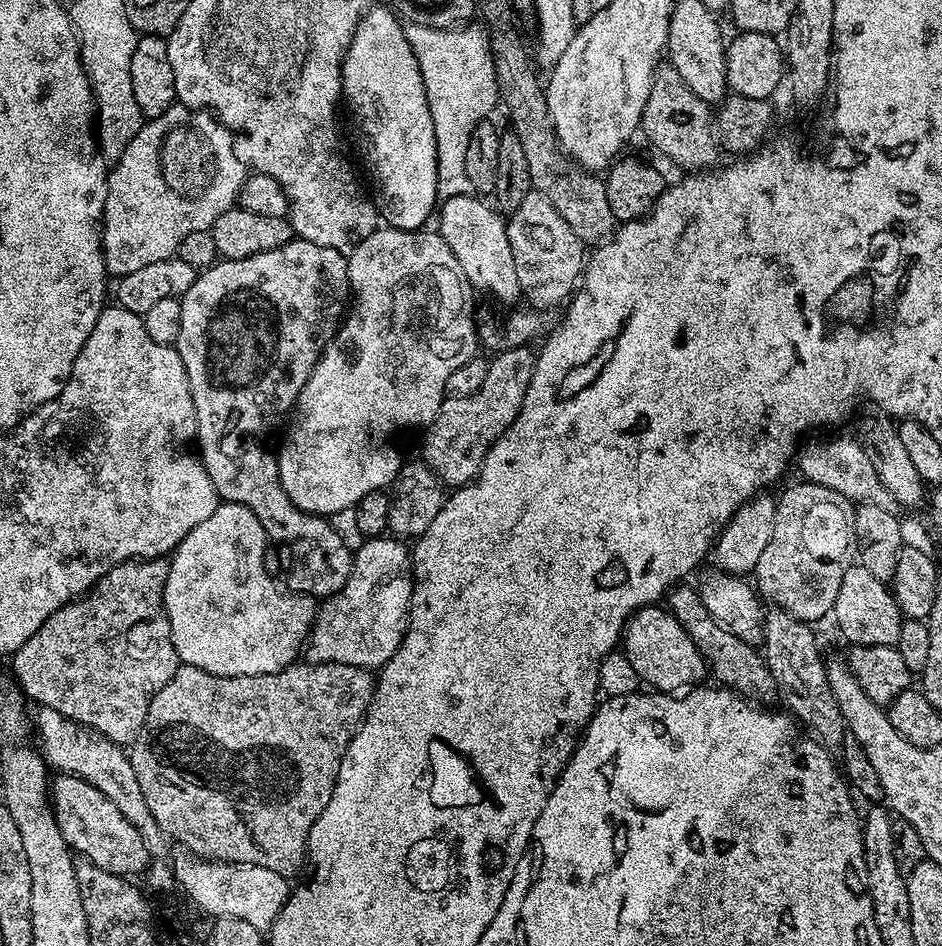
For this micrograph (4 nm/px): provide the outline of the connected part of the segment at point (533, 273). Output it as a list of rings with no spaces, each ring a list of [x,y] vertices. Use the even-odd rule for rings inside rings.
[[[535,190],[522,198],[522,206],[510,213],[506,223],[510,250],[514,250],[514,266],[518,266],[521,297],[536,310],[556,308],[560,303],[561,307],[581,283],[586,263],[585,245],[576,237],[574,230],[566,226],[566,218],[550,206],[550,198]]]

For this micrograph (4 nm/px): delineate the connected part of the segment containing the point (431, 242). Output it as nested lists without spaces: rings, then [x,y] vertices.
[[[387,226],[377,227],[357,248],[347,253],[348,258],[348,282],[350,292],[354,299],[347,309],[346,315],[332,341],[326,345],[320,361],[314,366],[306,386],[302,386],[300,396],[296,400],[296,407],[290,416],[287,425],[288,437],[284,445],[279,445],[278,459],[280,461],[280,481],[286,490],[286,494],[292,499],[292,505],[300,508],[303,512],[310,512],[313,516],[332,517],[338,510],[356,508],[359,500],[367,498],[371,492],[379,488],[387,489],[395,480],[398,470],[406,462],[406,455],[400,449],[400,439],[404,432],[411,428],[423,429],[431,424],[432,419],[438,414],[442,402],[446,399],[449,391],[448,379],[455,374],[459,368],[464,368],[472,360],[472,355],[478,349],[478,337],[476,335],[476,313],[478,311],[477,297],[474,295],[472,284],[466,278],[462,266],[458,266],[458,258],[454,256],[454,250],[442,239],[439,231],[417,230],[407,232],[401,228],[390,228]]]

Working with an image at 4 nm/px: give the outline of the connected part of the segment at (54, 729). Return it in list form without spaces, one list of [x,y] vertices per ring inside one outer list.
[[[37,707],[35,711],[34,736],[40,739],[38,751],[49,769],[77,776],[102,790],[102,794],[106,794],[106,798],[110,798],[110,802],[114,802],[114,806],[118,806],[118,810],[122,810],[122,814],[126,814],[128,821],[140,831],[149,849],[156,850],[166,844],[164,831],[160,829],[158,822],[154,822],[154,814],[150,814],[150,806],[146,806],[146,798],[142,798],[142,786],[138,786],[129,753],[112,740],[105,740],[91,728],[66,719],[58,714],[58,710]]]

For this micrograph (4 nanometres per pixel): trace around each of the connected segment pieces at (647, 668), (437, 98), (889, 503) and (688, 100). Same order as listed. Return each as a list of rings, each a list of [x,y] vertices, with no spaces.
[[[664,606],[640,608],[632,615],[622,633],[622,651],[626,658],[630,658],[634,670],[638,670],[641,681],[657,692],[676,694],[691,689],[710,672],[704,656],[694,644],[694,638],[690,638],[678,618],[674,618]]]
[[[404,24],[414,58],[418,58],[418,70],[422,70],[426,102],[434,118],[434,142],[438,150],[436,194],[441,201],[467,196],[473,191],[472,180],[468,177],[472,135],[480,119],[490,115],[492,107],[498,104],[496,61],[492,58],[489,33],[483,27],[472,27],[431,28],[425,24]]]
[[[855,435],[836,436],[833,440],[820,440],[817,444],[808,444],[799,449],[798,464],[805,481],[810,484],[825,484],[830,490],[838,490],[853,504],[874,503],[885,510],[893,510],[894,501],[890,490],[880,481],[874,462],[870,462],[870,454],[866,454],[863,444]]]
[[[661,62],[650,86],[650,98],[646,98],[646,110],[640,119],[642,136],[649,140],[664,156],[669,156],[680,170],[708,170],[717,163],[722,153],[718,133],[714,127],[714,112],[708,103],[690,86],[671,62]]]

